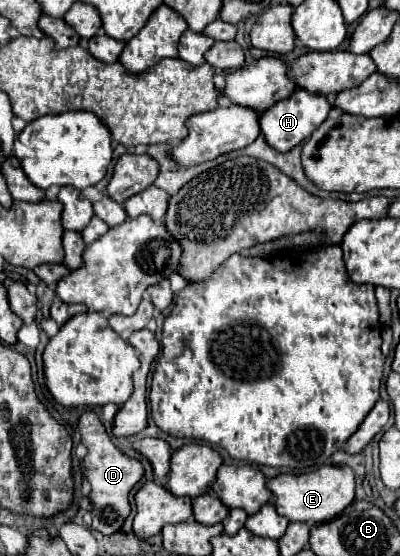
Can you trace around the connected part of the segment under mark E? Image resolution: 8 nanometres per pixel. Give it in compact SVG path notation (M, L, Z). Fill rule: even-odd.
M323 464L307 474L279 474L267 480L267 488L273 494L273 502L277 512L289 522L305 522L305 524L321 524L331 522L337 514L341 514L355 496L355 476L349 466L331 466Z

